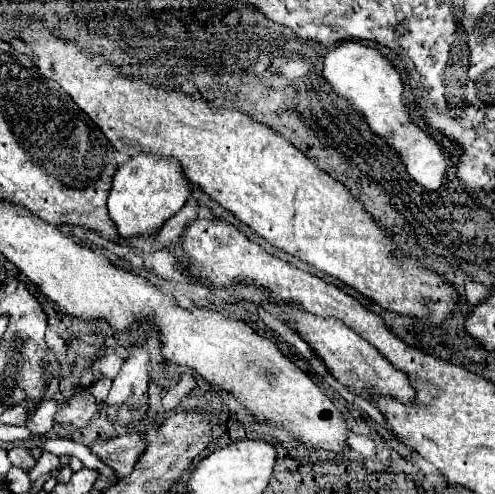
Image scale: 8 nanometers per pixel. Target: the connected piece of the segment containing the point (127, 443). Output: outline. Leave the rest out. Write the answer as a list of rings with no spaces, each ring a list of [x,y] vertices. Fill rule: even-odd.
[[[126,432],[114,440],[94,442],[90,448],[104,464],[116,470],[118,478],[124,478],[132,472],[136,460],[144,454],[146,442],[138,432]]]

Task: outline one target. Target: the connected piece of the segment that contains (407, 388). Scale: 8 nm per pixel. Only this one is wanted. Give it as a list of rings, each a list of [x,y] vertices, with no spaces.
[[[284,306],[288,316],[296,322],[298,334],[312,346],[312,350],[322,358],[322,362],[328,366],[332,376],[340,380],[344,386],[348,386],[352,392],[362,394],[362,396],[372,396],[372,394],[388,394],[396,396],[402,402],[412,402],[414,400],[414,388],[408,382],[406,374],[390,366],[390,362],[362,336],[358,336],[352,328],[344,326],[336,318],[318,318],[308,312],[298,312],[290,306]]]

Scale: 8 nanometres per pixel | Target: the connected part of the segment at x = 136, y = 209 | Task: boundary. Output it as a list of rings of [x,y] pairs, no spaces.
[[[138,154],[116,170],[108,196],[108,212],[124,238],[152,234],[160,230],[160,226],[186,204],[190,194],[190,182],[182,172],[182,164],[178,160]]]

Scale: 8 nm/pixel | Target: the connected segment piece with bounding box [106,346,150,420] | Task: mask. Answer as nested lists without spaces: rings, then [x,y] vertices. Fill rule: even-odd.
[[[134,346],[130,352],[130,358],[122,364],[118,376],[112,382],[110,394],[106,398],[106,410],[108,410],[108,418],[114,420],[114,408],[118,408],[118,404],[122,402],[130,402],[130,404],[142,404],[142,400],[148,400],[146,392],[148,392],[148,366],[150,356],[148,350],[144,346]]]

